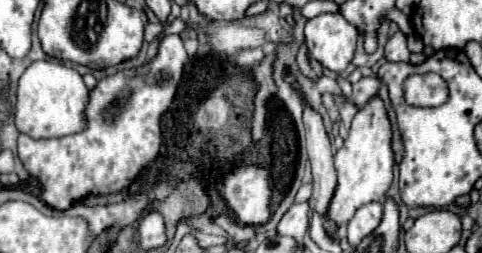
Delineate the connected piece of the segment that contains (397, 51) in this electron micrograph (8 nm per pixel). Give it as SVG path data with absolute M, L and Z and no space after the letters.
M398 31L396 35L392 35L388 39L386 49L384 49L384 57L386 57L386 61L404 61L404 63L410 61L410 51L408 51L404 33Z

